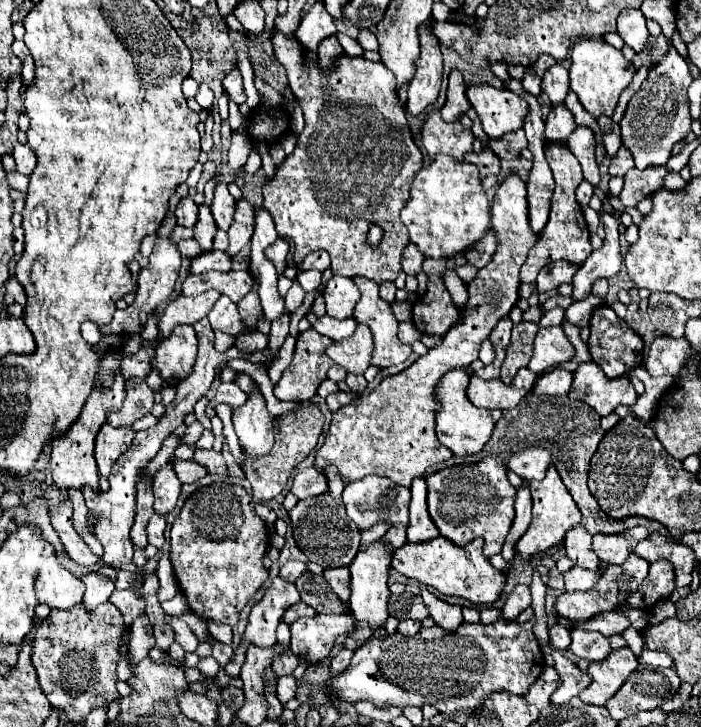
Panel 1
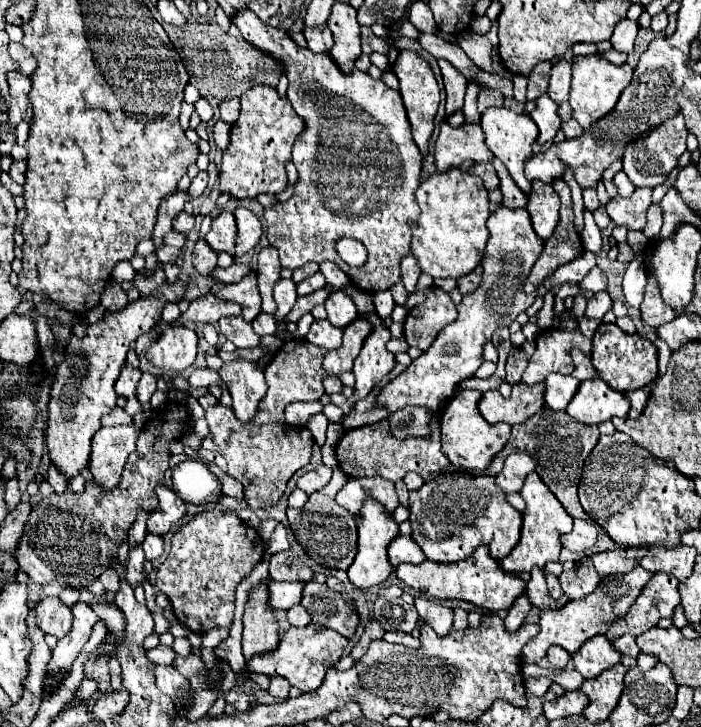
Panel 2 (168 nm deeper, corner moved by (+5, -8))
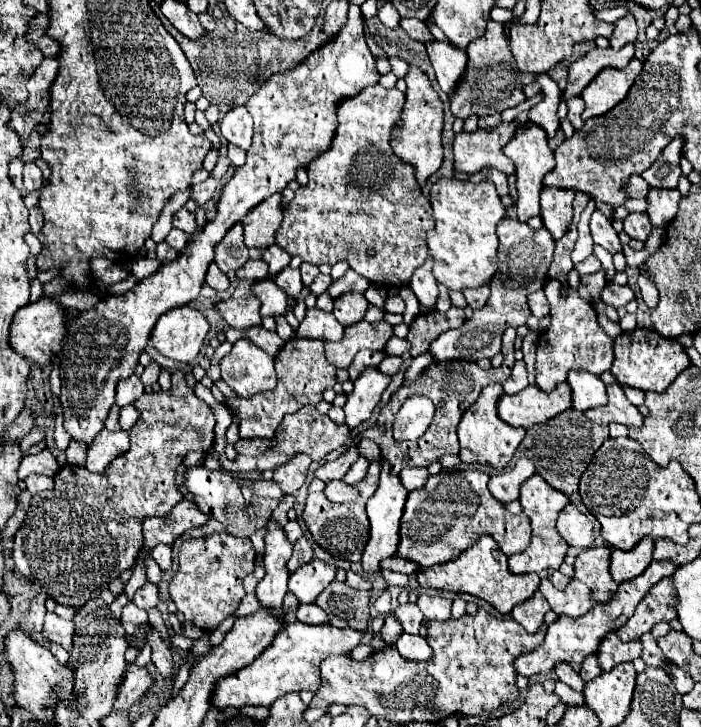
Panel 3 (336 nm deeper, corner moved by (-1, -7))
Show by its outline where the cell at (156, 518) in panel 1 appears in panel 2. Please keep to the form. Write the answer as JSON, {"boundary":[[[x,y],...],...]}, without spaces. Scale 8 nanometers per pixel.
{"boundary":[[[147,534],[145,542],[143,542],[143,552],[147,560],[155,560],[163,554],[163,538],[157,538],[153,534]]]}

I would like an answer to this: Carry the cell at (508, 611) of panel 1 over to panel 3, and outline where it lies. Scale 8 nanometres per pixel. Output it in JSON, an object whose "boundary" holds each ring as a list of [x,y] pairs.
{"boundary":[[[535,591],[533,597],[527,599],[527,603],[521,603],[511,611],[511,617],[521,627],[525,627],[527,633],[535,633],[539,629],[539,625],[543,623],[543,615],[547,611],[549,611],[549,605],[547,605],[545,597],[539,591]]]}

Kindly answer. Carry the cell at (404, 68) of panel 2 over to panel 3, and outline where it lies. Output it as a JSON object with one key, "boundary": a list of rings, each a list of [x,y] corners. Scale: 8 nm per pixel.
{"boundary":[[[409,65],[409,73],[405,75],[407,83],[407,101],[401,117],[401,129],[397,133],[397,141],[393,145],[395,155],[399,155],[405,163],[413,165],[417,171],[417,181],[423,187],[427,177],[433,175],[443,161],[443,147],[441,147],[441,131],[443,131],[443,103],[437,91],[431,87],[429,77],[417,67]]]}

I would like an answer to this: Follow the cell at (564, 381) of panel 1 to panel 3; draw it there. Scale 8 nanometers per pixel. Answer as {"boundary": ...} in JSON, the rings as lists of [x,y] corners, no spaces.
{"boundary":[[[571,371],[567,383],[571,387],[571,409],[587,411],[591,407],[607,403],[605,383],[597,375],[591,375],[587,371]]]}

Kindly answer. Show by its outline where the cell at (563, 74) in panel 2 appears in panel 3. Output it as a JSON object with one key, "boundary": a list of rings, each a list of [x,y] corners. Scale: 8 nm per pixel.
{"boundary":[[[629,43],[625,47],[621,47],[619,51],[615,49],[599,49],[595,47],[593,51],[585,53],[581,59],[577,59],[575,63],[569,65],[569,77],[567,77],[567,87],[561,95],[563,101],[567,101],[567,97],[577,97],[581,95],[581,89],[587,87],[587,83],[605,67],[615,67],[615,69],[623,69],[631,59],[633,59],[635,47]]]}

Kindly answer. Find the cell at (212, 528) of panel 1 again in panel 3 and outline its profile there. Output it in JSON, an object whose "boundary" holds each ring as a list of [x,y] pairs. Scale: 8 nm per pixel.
{"boundary":[[[229,533],[187,539],[179,549],[179,569],[169,583],[169,595],[185,615],[185,621],[195,623],[203,631],[213,631],[239,607],[245,595],[241,581],[253,571],[253,565],[255,549],[249,539],[237,539]]]}

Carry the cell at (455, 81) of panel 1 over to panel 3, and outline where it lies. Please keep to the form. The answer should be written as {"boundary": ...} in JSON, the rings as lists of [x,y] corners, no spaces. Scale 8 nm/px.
{"boundary":[[[447,41],[427,43],[427,55],[437,73],[439,87],[449,95],[451,89],[459,87],[459,77],[467,67],[467,53],[463,49],[451,47]]]}

